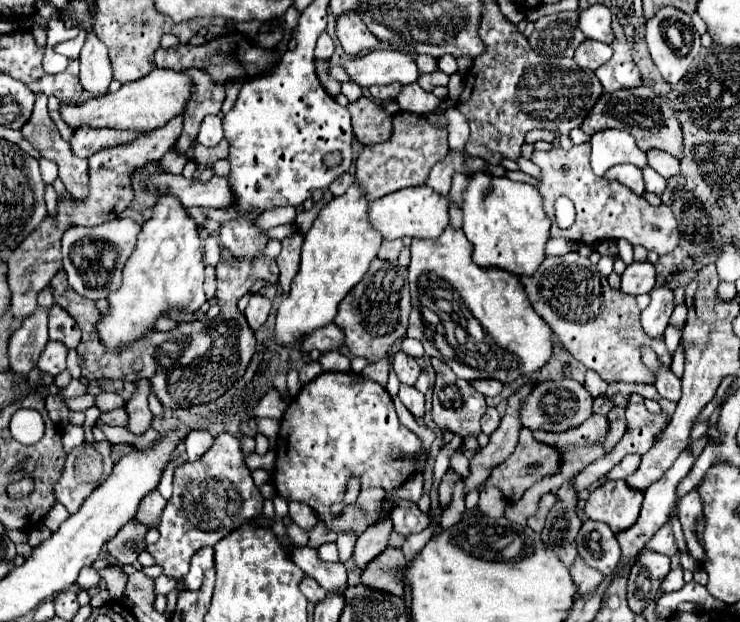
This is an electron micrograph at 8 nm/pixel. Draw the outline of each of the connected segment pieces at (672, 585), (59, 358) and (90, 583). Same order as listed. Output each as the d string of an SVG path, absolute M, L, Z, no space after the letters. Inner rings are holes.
M676 567L676 569L672 569L672 571L666 575L666 579L664 579L664 583L662 583L662 591L664 591L664 593L678 591L678 589L682 589L682 585L684 585L682 567Z
M50 341L44 351L40 353L40 359L38 359L38 369L42 373L48 373L52 377L56 377L58 373L62 373L66 369L66 353L68 349L62 345L62 343L56 343L56 341Z
M84 567L84 569L80 571L80 575L78 575L76 585L80 585L82 589L90 589L90 587L96 587L98 581L100 581L98 573L96 573L92 567Z

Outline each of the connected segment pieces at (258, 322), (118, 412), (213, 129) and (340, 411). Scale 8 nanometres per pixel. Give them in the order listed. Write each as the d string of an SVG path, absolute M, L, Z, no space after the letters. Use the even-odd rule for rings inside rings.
M262 295L250 297L250 303L246 307L246 319L248 319L248 325L252 327L252 331L258 331L266 323L270 309L272 309L272 303L266 297L262 297Z
M114 409L114 411L102 413L100 421L106 423L106 425L120 425L120 427L124 427L126 425L126 411L124 409ZM104 415L108 415L108 419L104 419Z
M208 115L202 121L200 133L198 133L198 143L206 147L216 147L224 139L224 129L222 129L222 119L218 115Z
M322 373L306 383L282 417L278 445L272 473L278 495L286 501L312 507L330 531L348 531L356 537L370 525L388 517L384 513L386 497L416 473L414 459L422 449L422 441L398 421L388 391L358 373ZM392 447L400 447L406 457L398 461L390 459ZM350 475L362 481L358 501L350 505L350 509L344 507L340 517L332 517L330 507L344 499Z

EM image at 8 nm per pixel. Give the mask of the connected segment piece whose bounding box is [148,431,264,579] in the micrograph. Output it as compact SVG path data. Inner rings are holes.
M222 431L210 451L206 451L198 461L186 463L174 471L174 495L160 521L160 539L148 545L148 553L162 567L164 575L172 579L184 579L190 567L190 557L200 547L214 547L222 537L232 533L244 521L260 517L264 497L252 481L252 475L244 467L244 455L240 451L240 441Z

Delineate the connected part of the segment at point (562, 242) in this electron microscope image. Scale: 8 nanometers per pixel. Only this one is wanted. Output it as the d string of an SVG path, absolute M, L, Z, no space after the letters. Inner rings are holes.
M550 238L548 245L546 245L546 253L550 257L560 257L566 253L574 253L577 251L576 247L570 247L564 238Z

